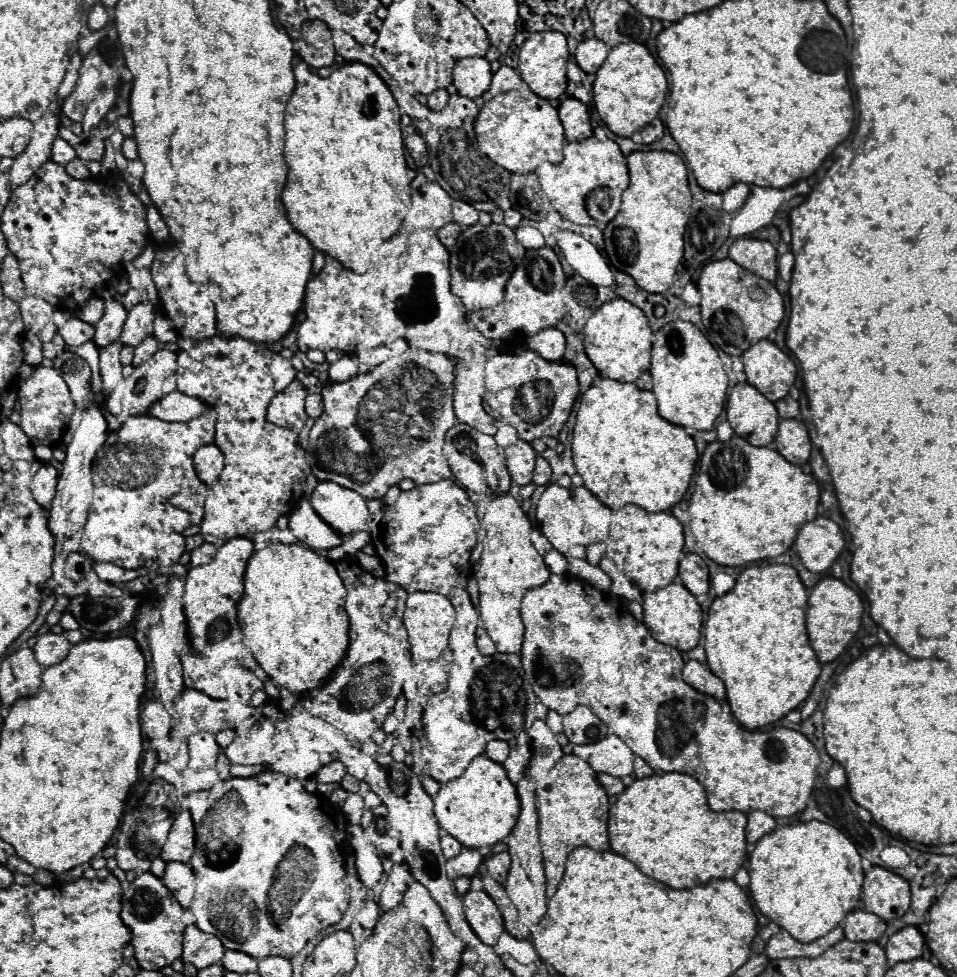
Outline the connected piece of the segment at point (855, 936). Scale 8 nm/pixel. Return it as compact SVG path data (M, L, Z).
M853 910L843 922L843 934L847 940L859 940L859 942L875 942L881 936L879 930L881 918L865 912L865 910Z

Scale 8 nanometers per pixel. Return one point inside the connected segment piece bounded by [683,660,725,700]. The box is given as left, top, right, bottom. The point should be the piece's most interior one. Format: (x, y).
(697, 675)

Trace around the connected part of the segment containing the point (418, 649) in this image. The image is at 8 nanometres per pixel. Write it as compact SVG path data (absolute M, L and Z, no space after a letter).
M437 592L409 594L405 608L405 626L409 632L411 652L417 660L435 660L449 646L449 634L453 630L453 624L455 624L455 608L445 596Z

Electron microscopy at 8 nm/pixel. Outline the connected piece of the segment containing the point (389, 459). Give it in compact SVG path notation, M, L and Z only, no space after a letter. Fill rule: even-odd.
M407 352L405 356L401 358L389 358L387 362L379 364L377 368L373 368L371 372L367 374L359 374L347 382L339 382L339 384L327 384L321 392L323 396L323 414L319 418L315 418L315 424L311 428L311 434L309 434L309 444L307 444L307 464L311 468L311 474L317 478L317 480L329 480L329 482L335 482L343 488L349 488L357 494L361 494L365 500L381 500L389 488L397 486L401 480L409 478L413 484L423 484L423 482L439 482L439 480L445 480L445 478L453 478L453 472L443 456L443 442L445 442L445 432L455 424L455 416L453 416L453 408L451 408L451 392L453 392L453 386L451 386L451 366L453 362L441 354L429 354L429 352ZM411 394L411 416L407 414L407 398Z

